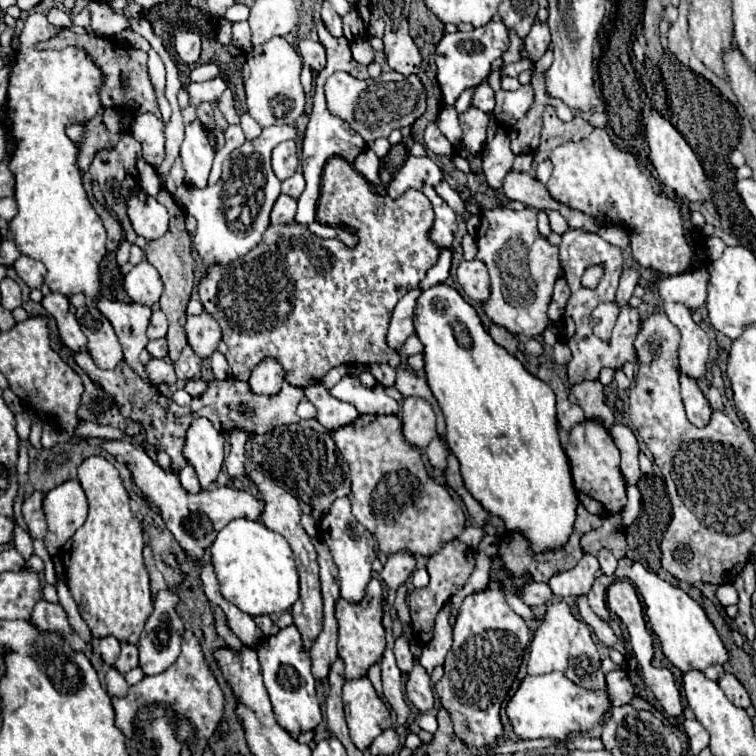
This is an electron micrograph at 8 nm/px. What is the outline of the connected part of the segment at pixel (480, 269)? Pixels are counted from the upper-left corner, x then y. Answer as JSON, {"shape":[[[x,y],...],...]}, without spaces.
{"shape":[[[478,260],[460,262],[460,266],[458,266],[458,284],[462,286],[466,298],[474,300],[474,302],[482,302],[490,294],[488,270]]]}

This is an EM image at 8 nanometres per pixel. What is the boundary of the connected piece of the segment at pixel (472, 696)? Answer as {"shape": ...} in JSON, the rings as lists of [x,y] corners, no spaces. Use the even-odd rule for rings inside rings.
{"shape":[[[486,588],[464,598],[454,630],[452,652],[444,662],[444,676],[434,690],[442,706],[450,712],[454,734],[472,748],[492,748],[500,742],[504,728],[500,722],[502,698],[508,696],[524,650],[530,644],[526,622],[514,614],[500,588]]]}

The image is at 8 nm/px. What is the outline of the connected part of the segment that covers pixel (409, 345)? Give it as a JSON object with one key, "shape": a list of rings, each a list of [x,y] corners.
{"shape":[[[412,334],[412,336],[404,342],[404,346],[400,348],[400,354],[402,354],[404,358],[408,358],[408,356],[412,356],[412,354],[420,354],[422,350],[424,350],[422,342],[418,340],[418,336],[416,336],[416,334]]]}

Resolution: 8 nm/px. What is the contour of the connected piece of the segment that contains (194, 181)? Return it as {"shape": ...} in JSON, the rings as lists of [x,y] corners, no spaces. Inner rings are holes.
{"shape":[[[194,120],[186,126],[186,138],[180,148],[180,158],[182,158],[184,170],[186,170],[184,182],[188,186],[206,188],[210,168],[212,168],[214,150],[208,144],[206,128],[202,126],[200,120]]]}

